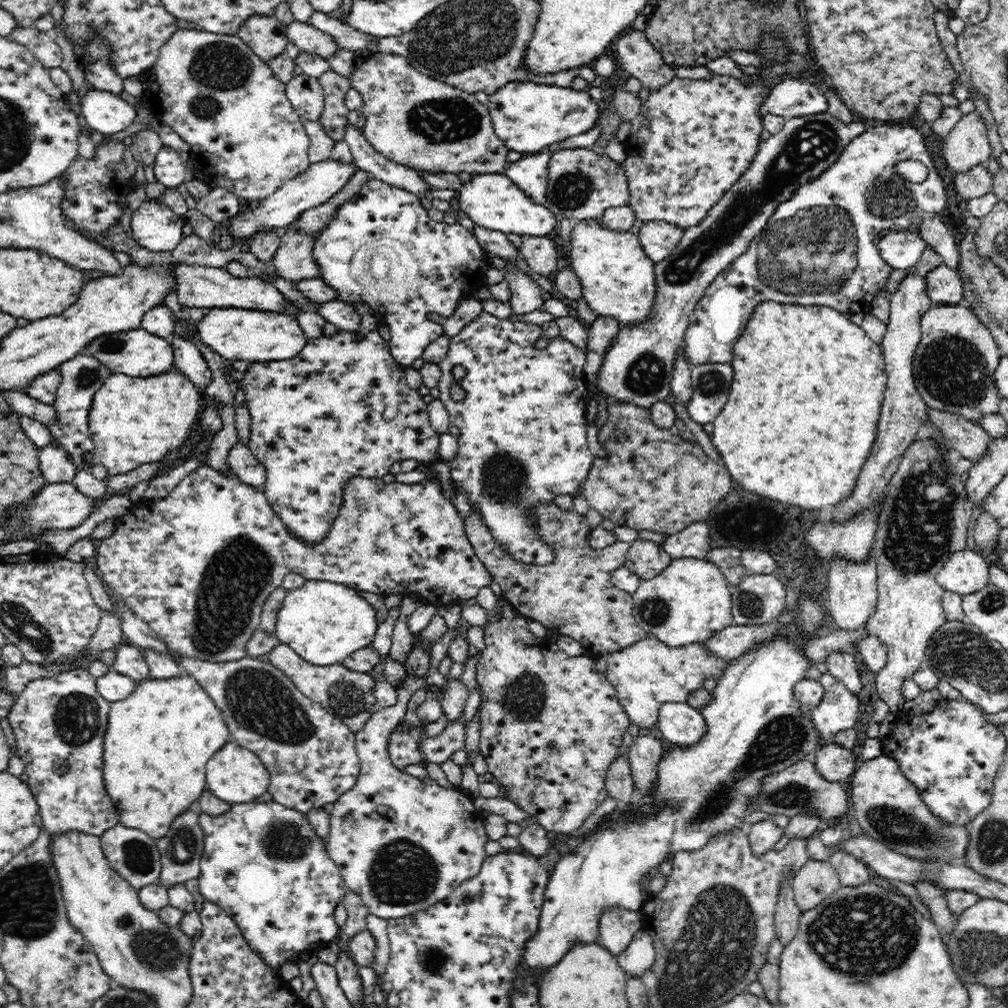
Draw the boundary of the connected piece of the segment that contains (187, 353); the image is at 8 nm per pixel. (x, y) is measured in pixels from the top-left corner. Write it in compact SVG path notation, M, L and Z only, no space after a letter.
M175 335L169 338L174 353L174 368L203 391L213 378L204 355L188 339Z

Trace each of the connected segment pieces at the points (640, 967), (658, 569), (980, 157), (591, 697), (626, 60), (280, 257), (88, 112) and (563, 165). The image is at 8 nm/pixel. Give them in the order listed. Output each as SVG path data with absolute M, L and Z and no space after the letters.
M643 929L633 934L630 944L615 957L627 976L641 977L655 961L652 937Z
M638 537L631 542L623 566L645 581L666 570L672 560L660 544Z
M976 111L963 115L942 139L944 164L953 172L966 172L976 164L985 164L990 157L987 128Z
M516 614L512 619L502 617L488 626L483 626L485 649L479 652L480 660L476 664L476 682L480 687L480 741L479 749L486 759L487 770L498 780L498 785L506 788L506 795L502 797L511 800L521 812L528 812L528 816L536 816L537 822L547 831L553 833L570 833L578 830L588 816L609 796L606 789L606 776L610 764L618 758L624 734L630 726L630 718L618 700L614 685L606 678L605 672L596 669L596 658L582 654L570 657L562 651L552 635L536 637L528 629L528 618Z
M626 29L614 47L618 62L650 92L661 89L675 77L674 68L664 63L662 53L649 42L645 32Z
M296 230L281 233L281 244L272 261L279 277L296 284L321 276L321 268L313 254L316 235Z
M89 90L80 98L87 124L103 135L117 134L134 122L136 111L122 97L103 90Z
M571 148L558 149L550 155L545 195L546 208L552 211L556 220L560 222L563 218L569 218L573 221L602 218L604 210L607 208L628 205L630 193L623 164L615 162L606 153L594 151L592 148Z

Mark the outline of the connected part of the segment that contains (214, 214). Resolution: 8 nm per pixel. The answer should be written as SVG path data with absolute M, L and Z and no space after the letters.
M212 185L211 191L197 199L197 209L208 218L220 224L226 218L231 219L240 212L241 199L224 187Z

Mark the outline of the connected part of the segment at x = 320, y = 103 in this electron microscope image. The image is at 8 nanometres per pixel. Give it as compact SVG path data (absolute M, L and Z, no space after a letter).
M302 73L293 76L285 85L285 93L302 120L319 122L325 103L319 79Z

